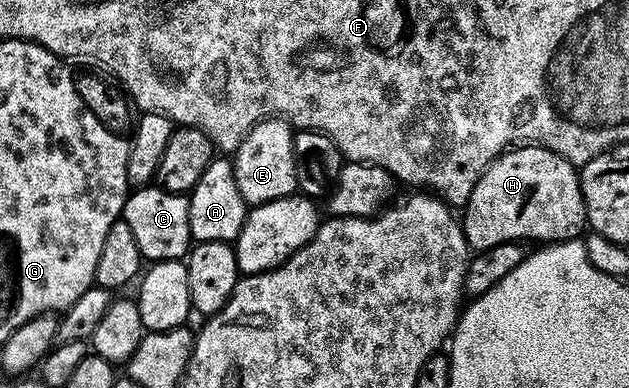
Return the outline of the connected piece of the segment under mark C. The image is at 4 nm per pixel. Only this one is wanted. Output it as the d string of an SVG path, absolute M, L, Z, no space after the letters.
M146 184L134 189L125 199L121 218L131 227L139 252L146 263L175 262L184 259L191 249L189 199L186 195L167 192L162 186Z

